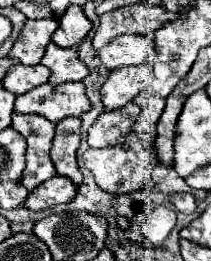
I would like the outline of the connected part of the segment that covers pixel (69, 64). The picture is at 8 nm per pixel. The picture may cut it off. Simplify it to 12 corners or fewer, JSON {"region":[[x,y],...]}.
{"region":[[47,46],[41,60],[49,83],[80,82],[89,74],[77,50]]}

